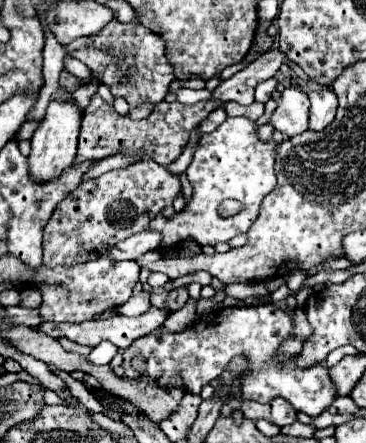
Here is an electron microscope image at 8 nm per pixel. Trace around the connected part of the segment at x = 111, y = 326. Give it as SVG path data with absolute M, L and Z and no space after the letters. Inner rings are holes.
M152 306L148 312L144 312L144 314L140 314L140 316L134 316L134 318L128 318L128 316L122 316L122 314L112 314L112 316L104 318L104 320L90 320L90 322L82 322L82 324L70 324L70 322L66 322L66 324L42 322L42 324L40 324L40 330L42 330L44 334L50 334L52 338L64 336L64 338L68 338L68 340L72 340L72 342L86 344L86 346L92 346L92 348L98 346L98 344L104 342L104 340L110 340L114 346L118 346L118 348L124 350L124 348L128 348L128 346L132 344L132 340L136 340L136 338L140 338L140 336L144 336L144 334L150 334L150 332L158 330L158 328L164 324L166 316L168 316L168 310L166 310L166 308L156 308L156 306Z

